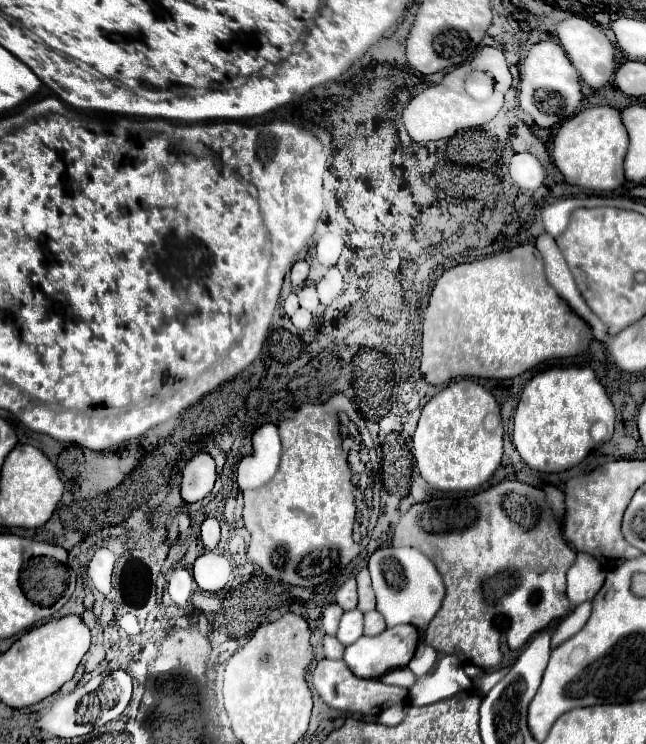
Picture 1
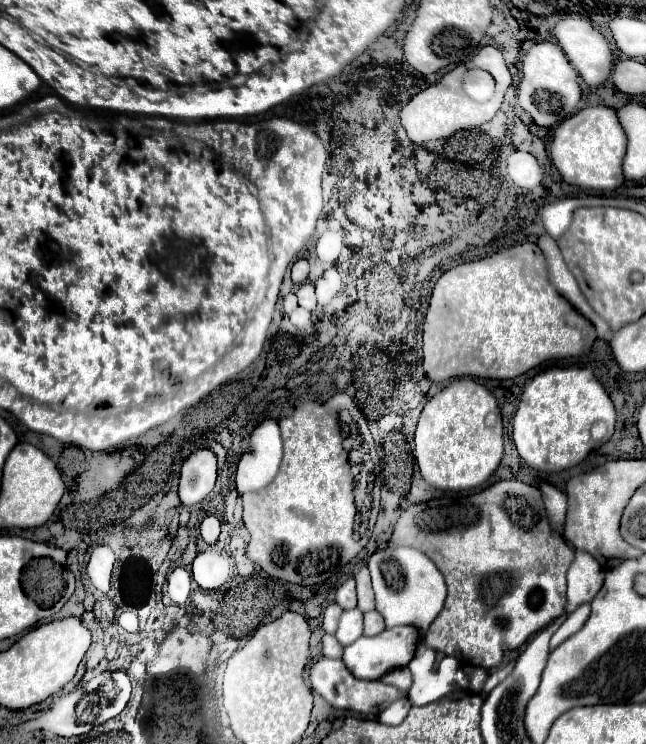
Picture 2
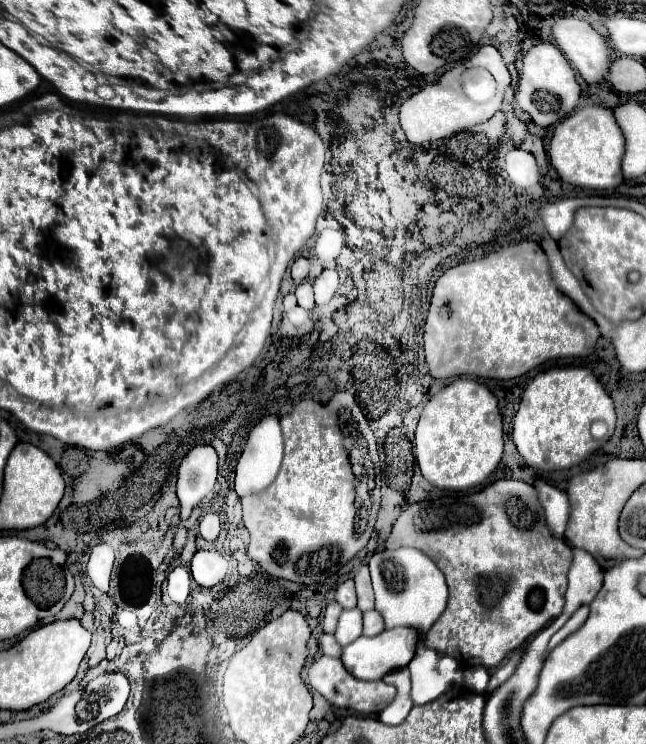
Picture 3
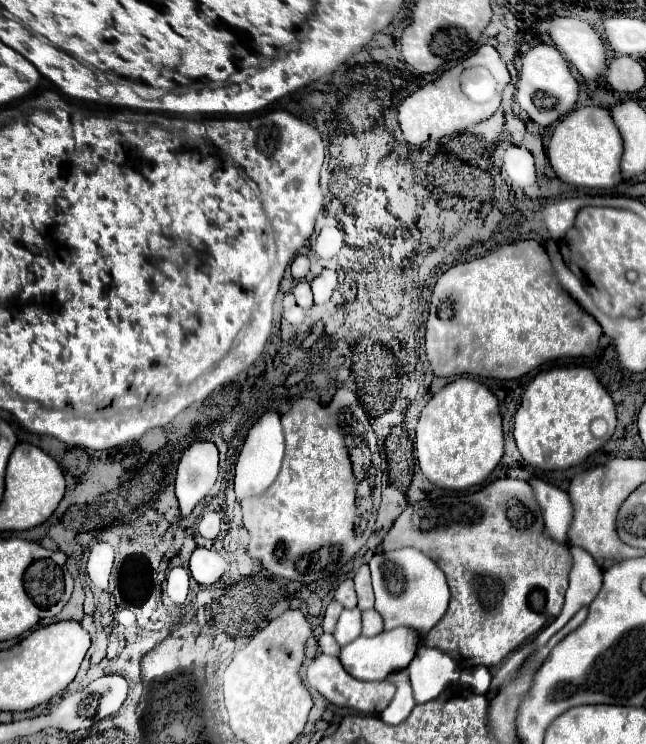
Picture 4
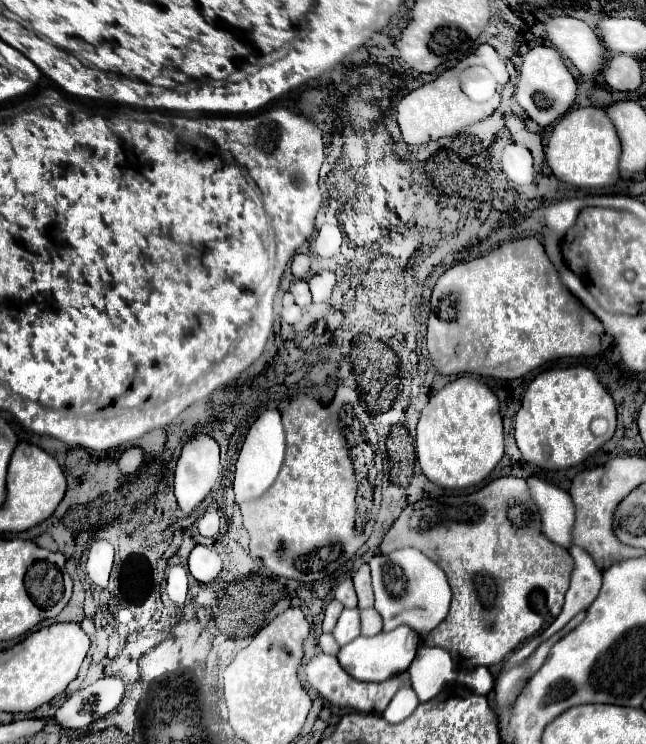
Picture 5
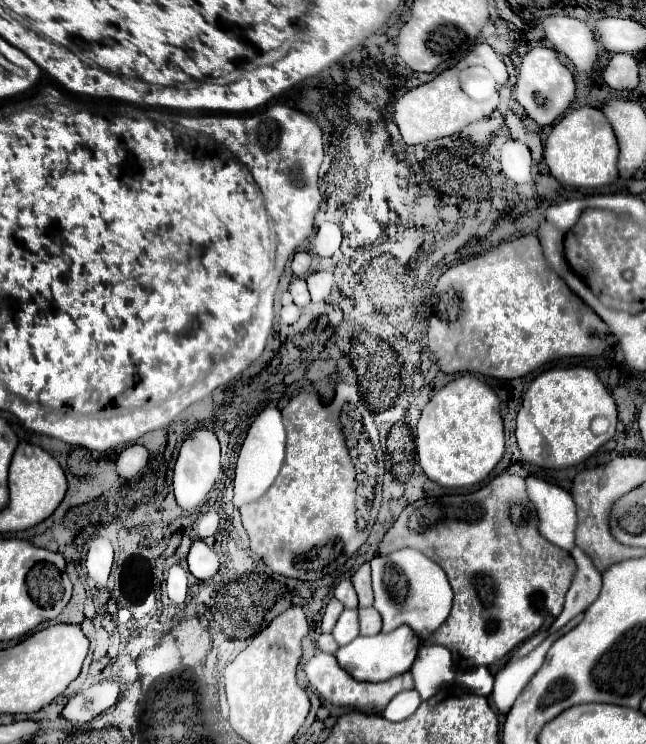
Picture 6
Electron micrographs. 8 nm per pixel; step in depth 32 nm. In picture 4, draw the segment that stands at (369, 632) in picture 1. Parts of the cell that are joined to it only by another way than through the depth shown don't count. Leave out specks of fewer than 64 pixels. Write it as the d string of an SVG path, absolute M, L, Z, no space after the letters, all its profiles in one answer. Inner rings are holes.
M376 610L362 612L362 636L376 636L382 632L382 616Z

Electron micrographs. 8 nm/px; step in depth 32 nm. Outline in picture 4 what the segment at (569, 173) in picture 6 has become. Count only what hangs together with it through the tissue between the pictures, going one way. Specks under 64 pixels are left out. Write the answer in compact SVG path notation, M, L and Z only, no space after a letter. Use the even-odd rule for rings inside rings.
M586 106L572 110L556 124L546 154L556 176L576 188L614 188L622 182L622 138L606 108Z

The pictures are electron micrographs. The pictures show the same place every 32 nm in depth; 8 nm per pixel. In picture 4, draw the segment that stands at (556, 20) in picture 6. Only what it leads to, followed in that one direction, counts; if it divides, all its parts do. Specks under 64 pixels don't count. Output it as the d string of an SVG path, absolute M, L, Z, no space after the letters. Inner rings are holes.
M552 18L550 38L586 80L594 80L606 70L604 42L588 22L578 18Z

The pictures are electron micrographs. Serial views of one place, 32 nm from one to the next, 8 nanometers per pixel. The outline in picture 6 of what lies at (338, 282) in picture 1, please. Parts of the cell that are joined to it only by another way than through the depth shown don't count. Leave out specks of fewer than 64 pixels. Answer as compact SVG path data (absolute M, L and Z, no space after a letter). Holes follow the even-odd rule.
M312 272L306 276L306 284L308 284L308 292L312 296L312 302L324 302L330 294L332 288L332 274L330 272Z

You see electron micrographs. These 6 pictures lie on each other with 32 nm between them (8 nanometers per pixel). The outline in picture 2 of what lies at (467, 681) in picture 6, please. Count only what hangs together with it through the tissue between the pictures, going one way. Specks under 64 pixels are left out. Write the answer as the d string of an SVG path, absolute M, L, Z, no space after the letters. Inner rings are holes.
M476 666L476 668L468 674L468 688L470 688L472 692L482 692L484 682L486 682L486 676L488 676L488 672L486 672L484 668Z

